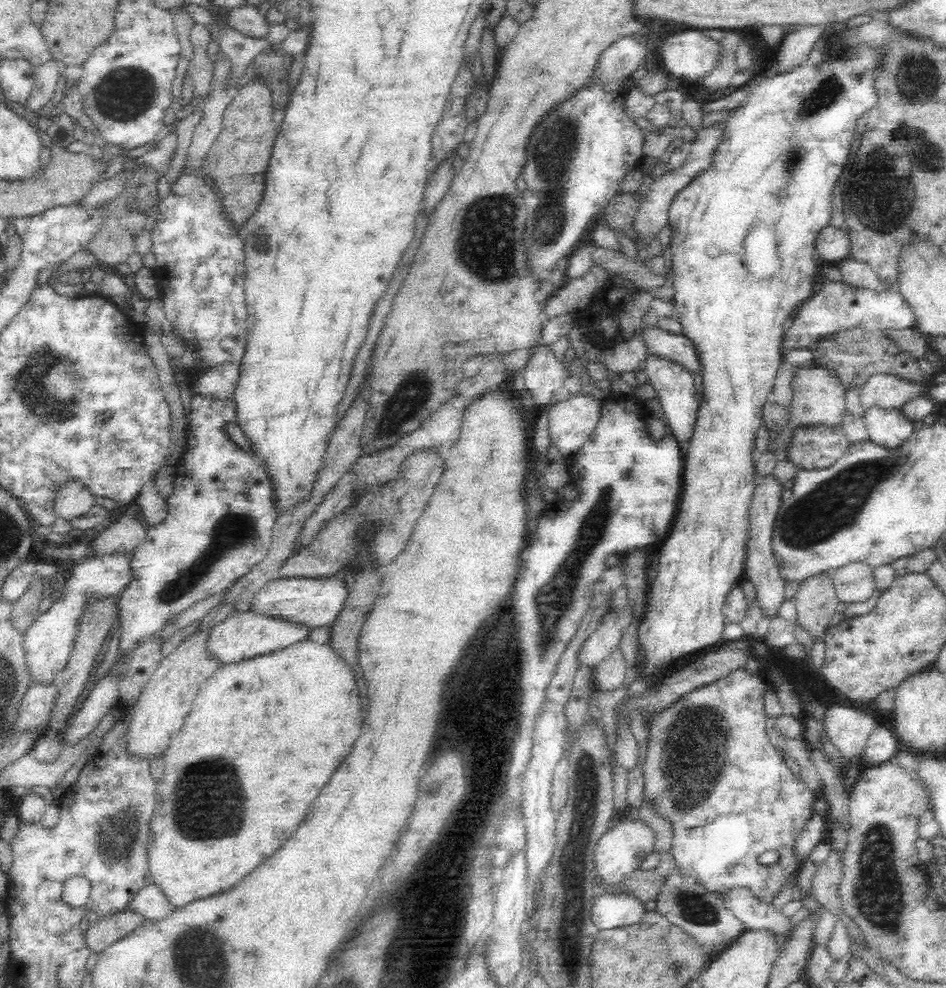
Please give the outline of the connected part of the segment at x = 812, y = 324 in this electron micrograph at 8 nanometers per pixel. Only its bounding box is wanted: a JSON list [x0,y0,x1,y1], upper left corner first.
[780,280,916,354]

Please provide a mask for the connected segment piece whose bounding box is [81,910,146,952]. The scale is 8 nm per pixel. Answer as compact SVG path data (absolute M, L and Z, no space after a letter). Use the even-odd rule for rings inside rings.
M132 910L122 911L115 915L99 917L95 923L90 923L89 929L81 939L87 943L91 950L102 952L102 950L118 942L121 938L130 935L130 932L133 932L145 920L146 918L144 916Z

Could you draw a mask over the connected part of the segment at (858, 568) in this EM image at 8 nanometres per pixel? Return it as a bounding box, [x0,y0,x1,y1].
[830,563,875,602]

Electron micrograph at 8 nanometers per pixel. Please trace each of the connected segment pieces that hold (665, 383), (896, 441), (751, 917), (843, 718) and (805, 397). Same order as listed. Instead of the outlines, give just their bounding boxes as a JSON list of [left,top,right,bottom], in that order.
[[645,355,700,450],[863,407,913,450],[725,889,795,954],[826,701,879,760],[775,366,847,447]]

